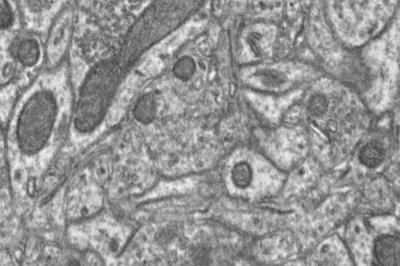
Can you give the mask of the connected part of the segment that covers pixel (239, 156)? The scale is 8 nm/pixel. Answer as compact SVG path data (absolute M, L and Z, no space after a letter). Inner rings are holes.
M253 143L237 144L223 158L217 168L224 192L231 198L258 203L278 196L288 173L278 169ZM246 164L250 169L247 186L238 186L233 179L234 168Z

